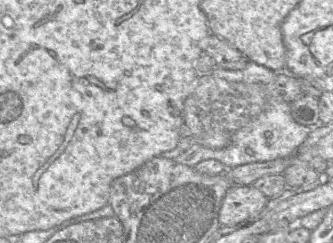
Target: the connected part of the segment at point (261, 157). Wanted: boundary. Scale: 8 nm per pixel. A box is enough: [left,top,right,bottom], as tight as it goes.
[174,103,312,170]

